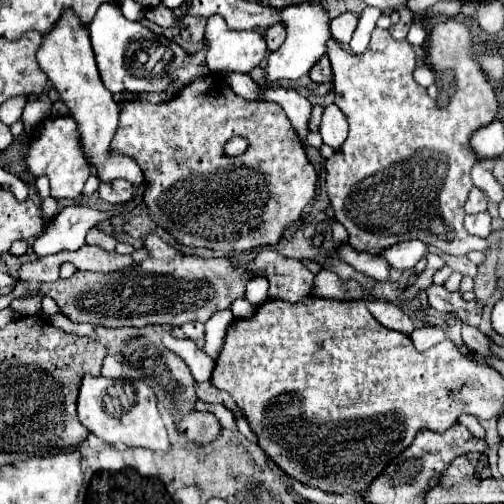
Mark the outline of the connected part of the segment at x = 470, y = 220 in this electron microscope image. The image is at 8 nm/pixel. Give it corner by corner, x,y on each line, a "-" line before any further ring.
480,212
480,214
466,214
464,216
464,228
480,238
486,238
490,234
490,214

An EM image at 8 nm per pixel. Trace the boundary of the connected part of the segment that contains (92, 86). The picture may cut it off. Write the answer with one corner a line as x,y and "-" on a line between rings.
64,10
60,22
52,26
50,32
44,34
44,40
36,52
38,66
48,74
54,88
60,92
60,100
66,102
66,106
72,112
72,118
78,122
80,132
80,148
88,162
96,168
96,176
102,182
110,182
116,178
124,178
136,188
144,182
142,170
130,156
108,156
110,140
118,128
118,104
114,102
112,92
108,92
102,86
102,80
98,76
98,68
94,62
94,52
90,48
88,40
88,28
80,24
80,18
72,14
72,10

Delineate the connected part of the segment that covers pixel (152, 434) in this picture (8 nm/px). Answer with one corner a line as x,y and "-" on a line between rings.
84,376
78,396
80,422
106,444
124,444
128,448
142,446
156,452
170,448
166,426
156,406
156,396
142,380
112,380
104,376

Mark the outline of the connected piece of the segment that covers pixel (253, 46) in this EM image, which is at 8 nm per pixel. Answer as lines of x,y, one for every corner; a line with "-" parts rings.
220,16
208,18
206,40
210,44
206,66
216,74
250,72
266,56
266,40
256,30
228,30

